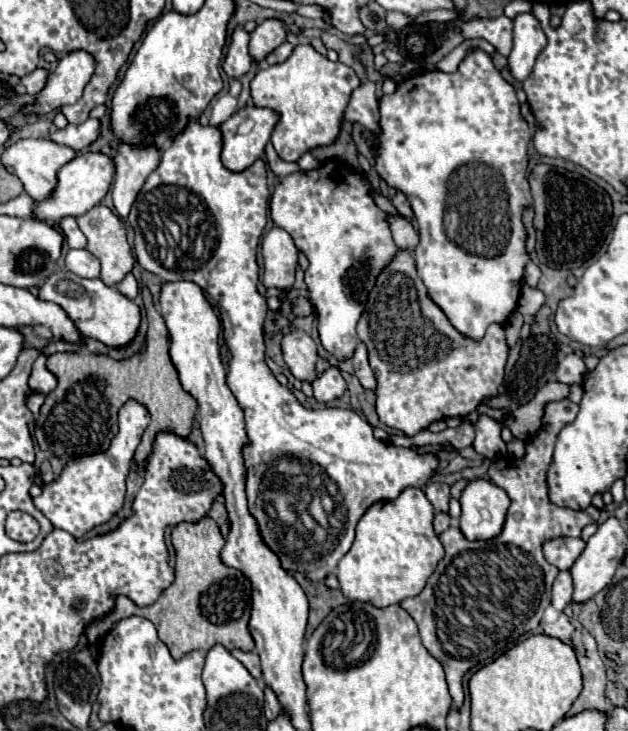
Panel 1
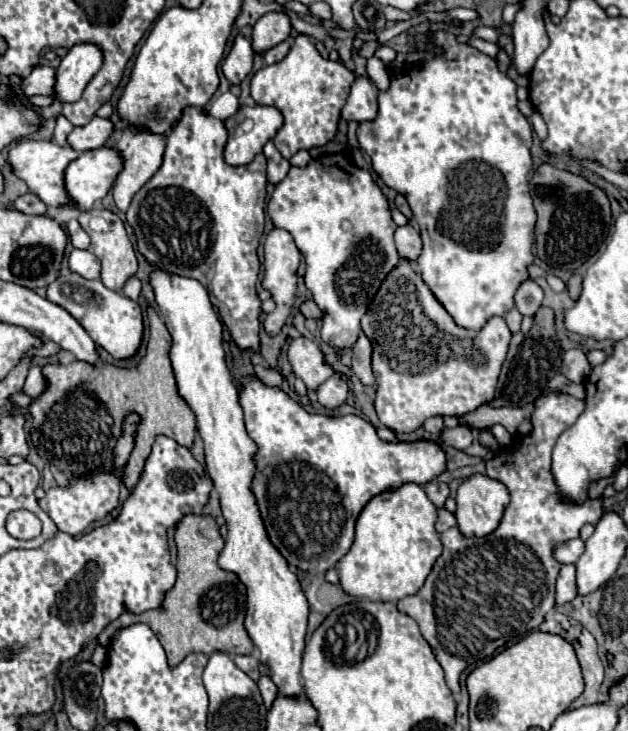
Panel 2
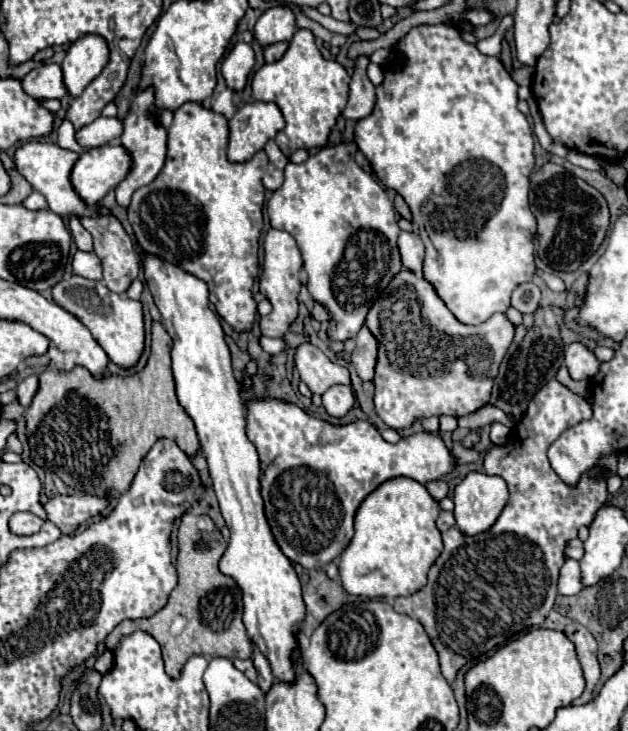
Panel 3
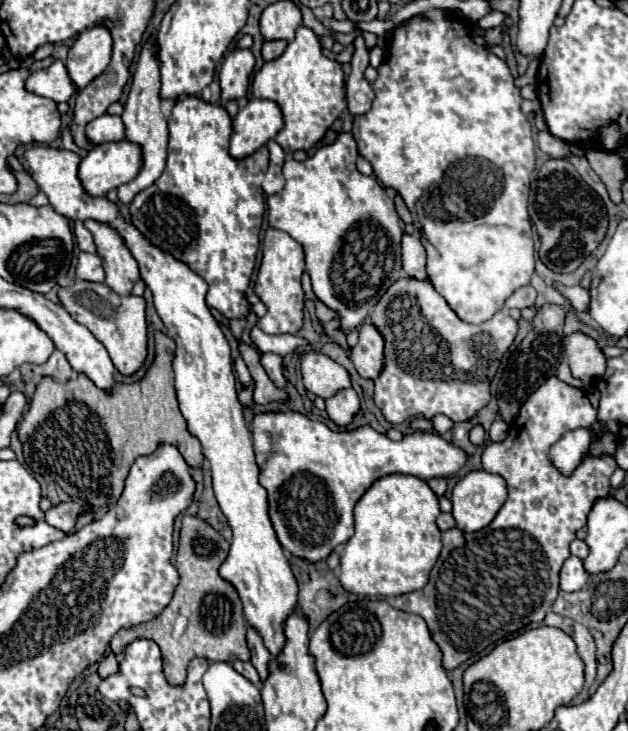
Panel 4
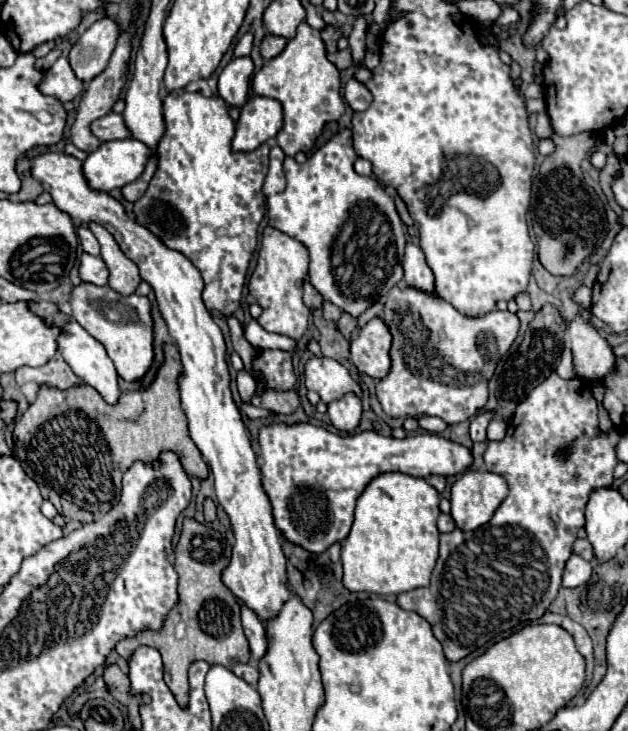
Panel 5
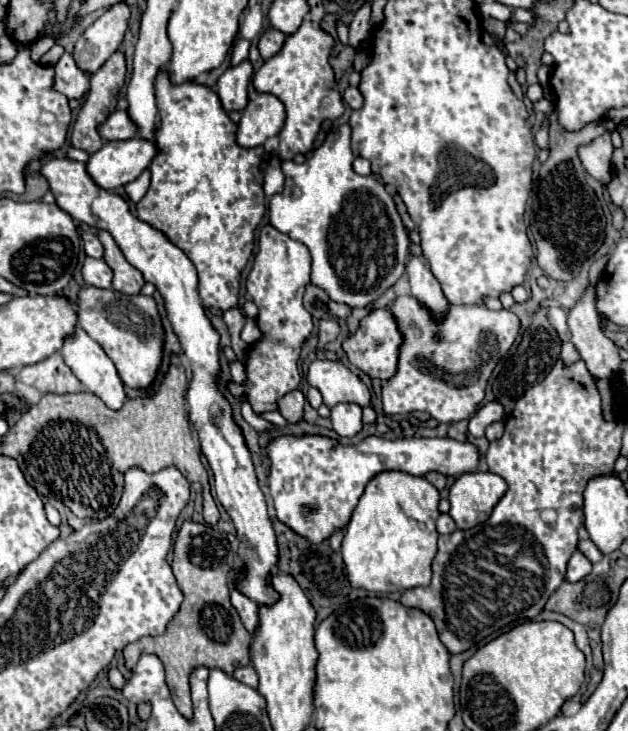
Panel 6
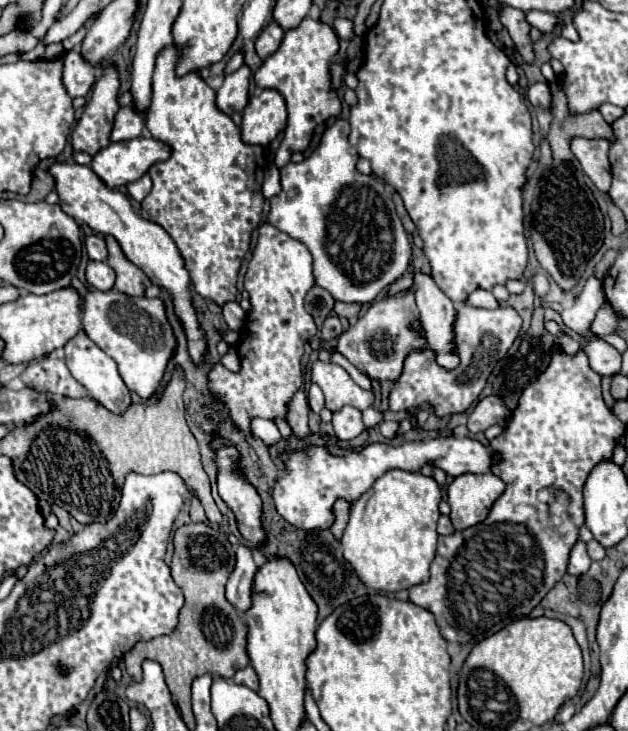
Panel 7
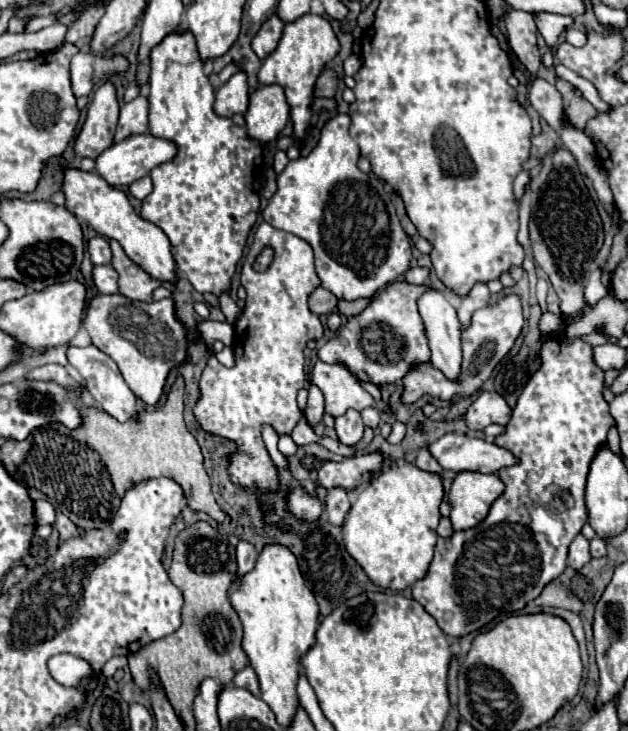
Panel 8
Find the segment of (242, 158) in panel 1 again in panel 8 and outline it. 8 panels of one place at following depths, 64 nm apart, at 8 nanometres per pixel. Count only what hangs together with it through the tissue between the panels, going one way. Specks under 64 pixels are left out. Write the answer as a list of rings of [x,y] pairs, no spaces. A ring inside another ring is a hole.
[[[276,84],[262,86],[250,96],[250,106],[244,114],[248,138],[258,142],[272,142],[288,124],[290,108],[284,90]]]

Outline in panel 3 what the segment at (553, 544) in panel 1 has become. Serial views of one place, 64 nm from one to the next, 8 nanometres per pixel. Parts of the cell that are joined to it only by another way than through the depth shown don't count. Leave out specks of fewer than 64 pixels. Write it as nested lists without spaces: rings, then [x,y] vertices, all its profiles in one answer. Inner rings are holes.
[[[570,540],[564,548],[564,556],[566,558],[572,558],[572,560],[580,560],[584,556],[584,546],[582,546],[582,540]]]

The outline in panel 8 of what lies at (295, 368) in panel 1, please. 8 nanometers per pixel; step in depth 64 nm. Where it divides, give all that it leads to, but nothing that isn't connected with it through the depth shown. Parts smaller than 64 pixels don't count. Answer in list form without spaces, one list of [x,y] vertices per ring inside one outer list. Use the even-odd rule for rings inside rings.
[[[318,360],[312,368],[310,380],[322,390],[326,398],[326,412],[332,416],[340,416],[348,408],[364,410],[368,406],[376,406],[374,398],[342,364],[326,364]]]

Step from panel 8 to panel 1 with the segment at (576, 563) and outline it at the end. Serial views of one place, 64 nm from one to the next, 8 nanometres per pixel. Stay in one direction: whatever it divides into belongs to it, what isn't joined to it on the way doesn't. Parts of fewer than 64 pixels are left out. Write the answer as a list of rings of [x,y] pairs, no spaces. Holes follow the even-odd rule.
[[[560,572],[554,580],[554,586],[552,586],[552,596],[550,596],[550,604],[562,612],[570,602],[572,602],[572,578],[570,578],[570,572]]]

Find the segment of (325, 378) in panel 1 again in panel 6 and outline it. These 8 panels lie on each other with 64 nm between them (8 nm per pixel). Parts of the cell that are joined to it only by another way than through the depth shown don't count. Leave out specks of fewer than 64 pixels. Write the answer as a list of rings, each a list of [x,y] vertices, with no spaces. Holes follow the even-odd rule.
[[[352,402],[336,404],[336,408],[330,408],[330,420],[338,436],[350,438],[362,430],[362,408]]]

